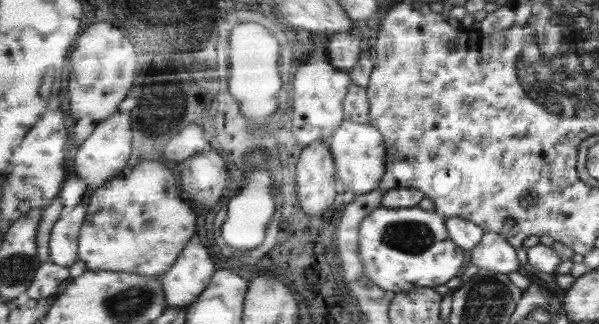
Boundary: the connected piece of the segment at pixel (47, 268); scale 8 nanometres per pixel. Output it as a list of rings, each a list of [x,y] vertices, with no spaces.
[[[46,262],[37,272],[36,278],[27,292],[26,299],[48,298],[56,294],[63,280],[70,280],[70,268]]]

